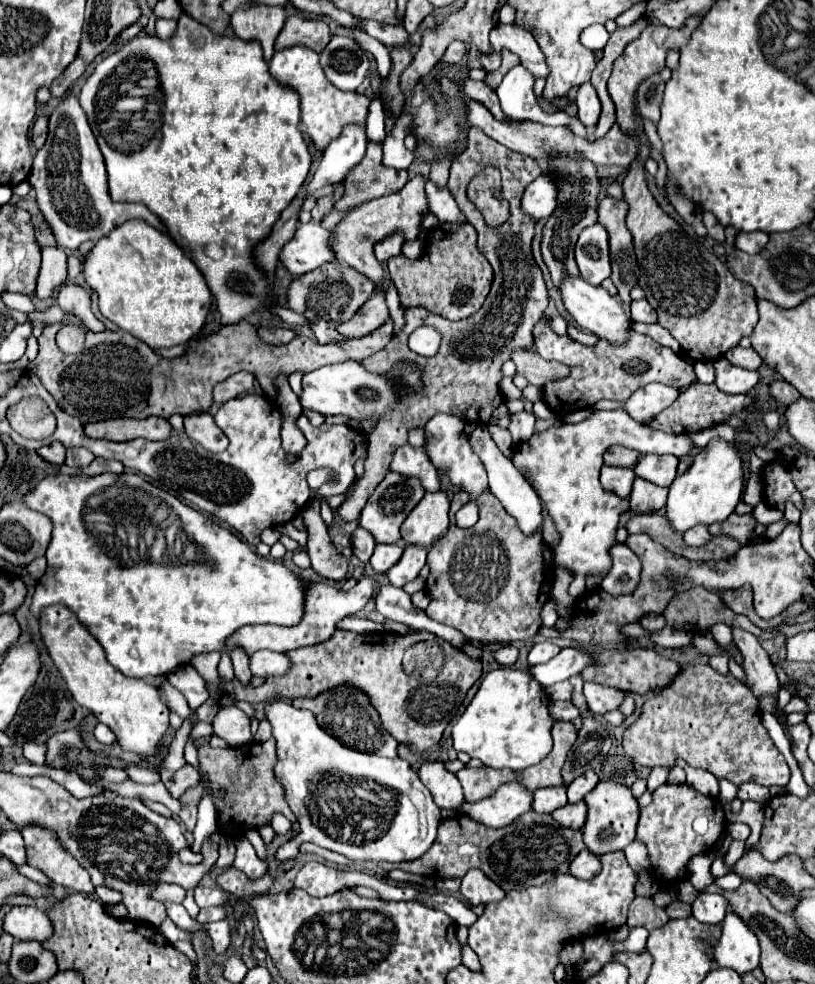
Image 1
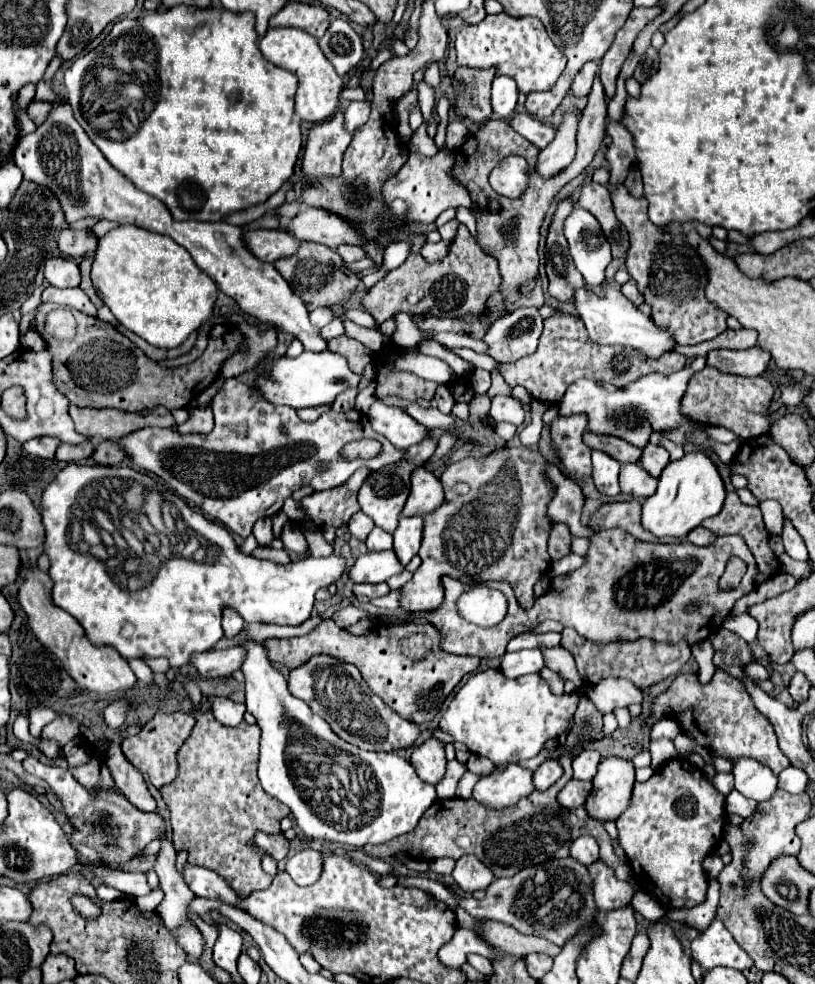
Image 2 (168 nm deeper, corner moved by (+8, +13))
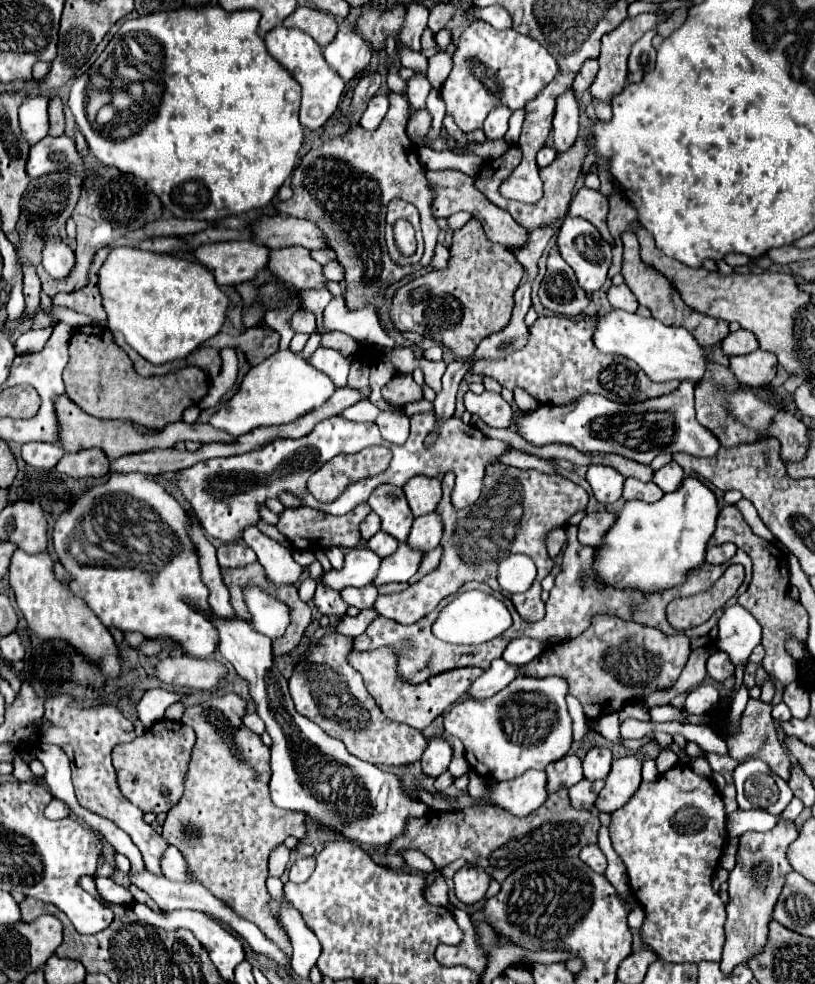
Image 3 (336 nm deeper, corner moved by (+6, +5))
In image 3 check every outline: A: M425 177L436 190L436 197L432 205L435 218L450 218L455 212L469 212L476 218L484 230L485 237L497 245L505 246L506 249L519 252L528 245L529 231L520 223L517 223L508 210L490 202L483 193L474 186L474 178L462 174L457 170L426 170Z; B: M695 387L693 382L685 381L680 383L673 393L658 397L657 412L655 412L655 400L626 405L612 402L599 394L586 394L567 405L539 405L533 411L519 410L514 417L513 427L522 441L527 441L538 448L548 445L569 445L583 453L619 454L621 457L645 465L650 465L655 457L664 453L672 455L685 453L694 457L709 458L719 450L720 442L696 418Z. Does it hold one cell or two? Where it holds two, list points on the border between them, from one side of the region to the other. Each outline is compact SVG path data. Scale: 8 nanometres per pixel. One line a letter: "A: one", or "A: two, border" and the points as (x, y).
A: one
B: one

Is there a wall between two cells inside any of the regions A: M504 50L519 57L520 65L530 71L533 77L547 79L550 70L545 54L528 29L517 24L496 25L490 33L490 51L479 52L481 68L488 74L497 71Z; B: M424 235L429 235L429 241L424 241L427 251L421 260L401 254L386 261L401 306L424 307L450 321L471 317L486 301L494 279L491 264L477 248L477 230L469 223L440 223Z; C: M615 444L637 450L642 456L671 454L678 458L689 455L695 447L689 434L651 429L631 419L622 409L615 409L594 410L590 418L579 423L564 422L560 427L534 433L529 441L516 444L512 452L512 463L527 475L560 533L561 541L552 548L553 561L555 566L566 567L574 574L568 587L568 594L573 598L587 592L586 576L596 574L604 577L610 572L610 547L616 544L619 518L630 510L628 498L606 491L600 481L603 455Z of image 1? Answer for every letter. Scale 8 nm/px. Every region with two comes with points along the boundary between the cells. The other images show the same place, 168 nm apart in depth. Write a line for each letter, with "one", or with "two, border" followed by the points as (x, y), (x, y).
A: one
B: one
C: one

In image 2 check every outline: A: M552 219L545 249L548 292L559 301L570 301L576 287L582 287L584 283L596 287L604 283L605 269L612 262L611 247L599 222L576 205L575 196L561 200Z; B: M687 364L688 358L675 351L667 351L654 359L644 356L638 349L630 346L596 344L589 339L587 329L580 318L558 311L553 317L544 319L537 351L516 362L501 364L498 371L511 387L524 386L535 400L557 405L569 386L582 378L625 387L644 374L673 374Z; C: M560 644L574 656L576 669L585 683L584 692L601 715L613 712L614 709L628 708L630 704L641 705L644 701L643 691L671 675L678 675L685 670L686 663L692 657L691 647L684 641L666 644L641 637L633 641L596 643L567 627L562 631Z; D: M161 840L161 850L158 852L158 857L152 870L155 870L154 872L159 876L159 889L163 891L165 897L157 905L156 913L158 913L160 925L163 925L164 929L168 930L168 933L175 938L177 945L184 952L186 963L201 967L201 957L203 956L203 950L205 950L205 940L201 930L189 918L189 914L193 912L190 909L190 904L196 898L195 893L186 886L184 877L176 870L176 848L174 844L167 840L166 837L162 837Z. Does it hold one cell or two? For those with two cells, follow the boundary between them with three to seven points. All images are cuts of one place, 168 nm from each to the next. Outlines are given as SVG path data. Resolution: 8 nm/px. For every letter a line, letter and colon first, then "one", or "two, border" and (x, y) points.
A: two, border (576, 205), (563, 221), (563, 234), (574, 266), (584, 282)
B: one
C: two, border (585, 686), (606, 676), (616, 676), (626, 677), (642, 691)
D: one

